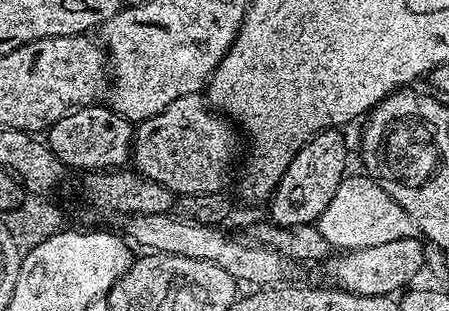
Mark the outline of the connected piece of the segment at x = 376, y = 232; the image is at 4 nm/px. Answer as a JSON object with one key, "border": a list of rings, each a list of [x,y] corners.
{"border":[[[345,174],[338,189],[334,189],[330,205],[322,209],[320,218],[315,222],[318,233],[326,237],[333,249],[366,249],[370,245],[386,245],[390,241],[410,239],[417,234],[415,221],[408,216],[406,209],[402,209],[402,205],[398,205],[398,201],[394,201],[394,197],[386,193],[386,189],[382,189],[382,185],[378,185],[367,174],[352,174]]]}

